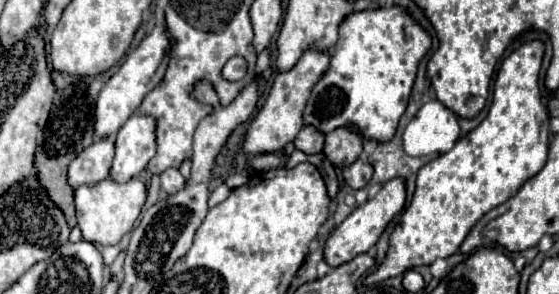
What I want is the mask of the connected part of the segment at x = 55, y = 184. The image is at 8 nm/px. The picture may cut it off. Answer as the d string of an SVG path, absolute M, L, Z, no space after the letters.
M75 81L65 89L63 95L55 99L53 111L45 127L43 145L35 153L37 179L39 183L43 183L43 189L47 191L49 199L63 211L67 225L71 229L77 225L77 221L73 207L73 189L67 187L67 167L75 159L75 155L79 155L85 147L93 143L93 133L95 133L95 99L87 93L87 85L83 81Z

